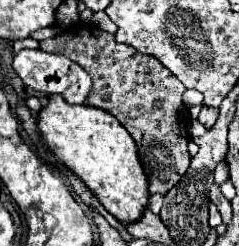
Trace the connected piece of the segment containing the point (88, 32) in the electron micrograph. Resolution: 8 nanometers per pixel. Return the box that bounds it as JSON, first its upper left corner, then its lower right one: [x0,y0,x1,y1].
[40,22,190,194]

